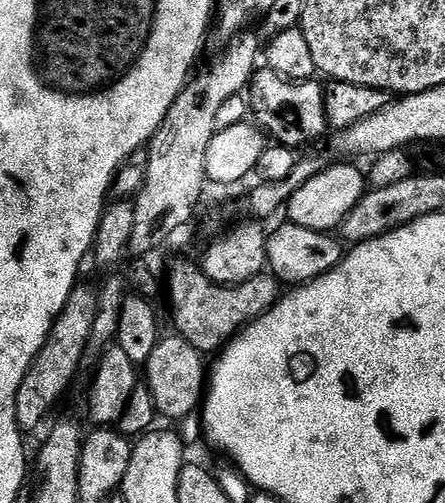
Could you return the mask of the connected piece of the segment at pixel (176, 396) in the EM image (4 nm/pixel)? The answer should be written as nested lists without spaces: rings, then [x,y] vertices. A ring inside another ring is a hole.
[[[176,335],[162,336],[150,358],[143,365],[143,381],[149,386],[151,399],[155,399],[155,407],[162,418],[181,423],[186,417],[192,417],[198,412],[203,401],[203,390],[207,385],[207,361],[201,352],[191,343],[187,343],[182,337]]]

